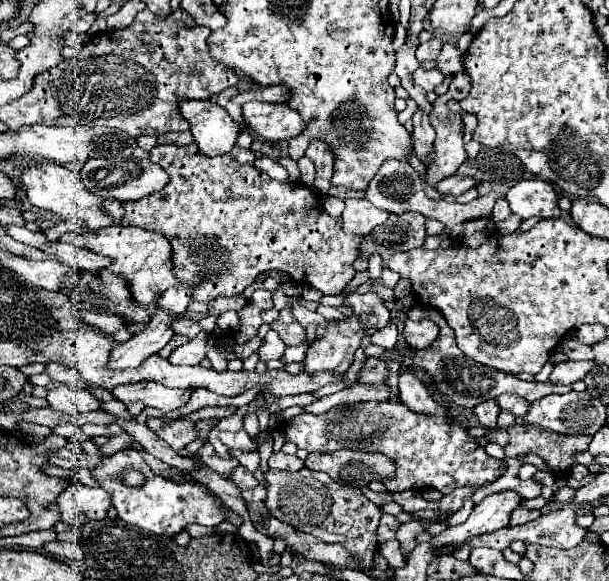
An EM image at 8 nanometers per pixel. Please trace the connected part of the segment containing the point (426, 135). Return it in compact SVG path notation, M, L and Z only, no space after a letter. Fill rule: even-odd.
M417 111L413 115L413 141L415 141L415 155L419 161L427 161L427 157L433 153L433 139L435 131L429 123L429 115L425 117L423 111Z

